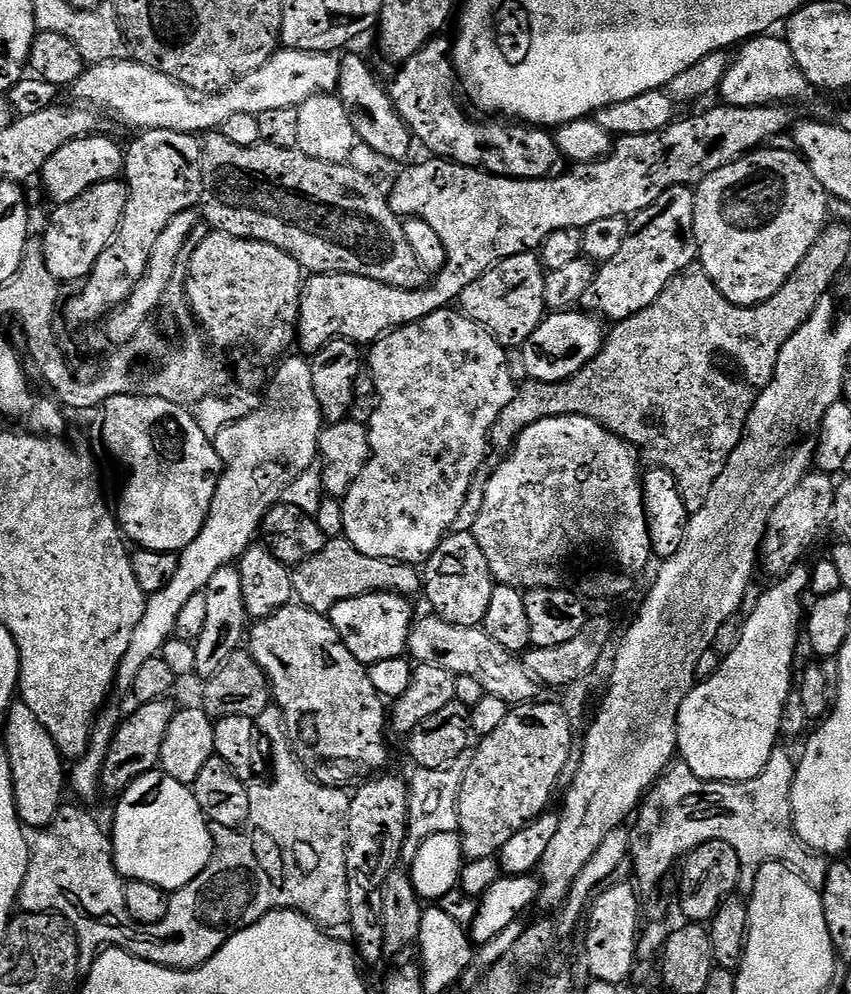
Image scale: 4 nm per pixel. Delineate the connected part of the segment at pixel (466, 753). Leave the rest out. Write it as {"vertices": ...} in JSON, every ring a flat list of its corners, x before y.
{"vertices":[[468,747,458,754,447,767,438,771,429,768,417,769,409,781,408,799,408,828,407,838,403,844,401,861,412,864,416,861,418,848,428,837,434,834,456,832,459,829,459,816,456,804,459,800,461,783,464,781,466,770,474,762,475,747]]}

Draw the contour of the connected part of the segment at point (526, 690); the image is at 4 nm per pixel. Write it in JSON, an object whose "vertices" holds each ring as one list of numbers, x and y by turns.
{"vertices":[[428,614,425,620,417,619,413,623,407,655,416,664,442,666,442,670,450,670,456,676,478,678,487,695,502,698,509,706,526,704,537,699,538,682,523,659,517,653,498,646,498,642,494,642,494,638,490,638,483,627,454,626,438,615]]}

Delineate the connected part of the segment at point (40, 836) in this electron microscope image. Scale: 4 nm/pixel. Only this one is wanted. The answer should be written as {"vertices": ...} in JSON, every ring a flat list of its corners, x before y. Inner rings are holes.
{"vertices":[[270,706,266,710,262,710,262,714,258,717,258,732,261,737,268,739,268,744,272,747,272,768,276,773,272,776,269,784,256,784,252,782,248,784,248,793,250,794,250,814,248,815,248,823,243,828,237,830,235,828,223,828,217,824,212,824,212,857,206,866,206,870,202,870,202,874,198,874,198,878,194,878,194,882,190,882,186,886,182,886,177,892,171,893,169,909,164,919,156,925,139,924,130,916,126,910,126,894,124,893,125,879,116,871,116,857,112,855,112,838,107,831,100,829,100,824,88,812,83,812,79,808,81,805,65,803,57,812,55,818,48,823,46,828,29,828,26,835,28,837,28,869,26,870,26,878,20,887,18,904,25,912,55,912,62,915,72,923,72,929,76,932,76,936,80,940,80,950,85,957,92,958,101,950,109,948,121,948,126,950,131,956,137,956,143,960,149,960,155,964,161,964,164,968,200,968,219,948,225,944,234,934,238,934,242,930,246,930,254,922,258,922,266,914,271,912,279,912,282,908,290,908,294,912,301,912,303,916,309,916,314,923,320,925,325,930,336,930,332,928,340,928,349,923,348,915,350,914,350,906,346,898,346,890,348,889,348,871,346,870,346,820,341,815,342,810,346,810,352,801,351,795,342,788,328,788,325,784,319,784,313,780,311,775,302,767,296,758,296,753,292,750,292,744,288,741,288,730,284,726,284,715,280,709]]}

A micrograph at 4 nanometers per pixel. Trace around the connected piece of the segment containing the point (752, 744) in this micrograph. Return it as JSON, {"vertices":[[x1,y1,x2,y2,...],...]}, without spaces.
{"vertices":[[798,566,793,572,789,572,786,576,781,576,775,581,773,588,768,588,760,596,760,601,752,608,752,613,747,613,744,621,744,629,742,630,742,638,738,642,738,647,734,649,730,655,723,657,720,662,720,668,708,680,700,680,692,692,682,702,680,713,678,714,678,730,676,731,676,747,678,756,686,766,690,766,694,770,694,774,700,780,722,780,731,782,733,780,749,780,754,778,760,771,768,765,768,759,772,757,772,753,777,751,778,744,776,740,781,739,780,723,782,722,782,714,784,707,788,701,788,696,794,690,794,676,792,680,792,663,796,660,796,639,802,636,802,608,800,612,800,595,807,593,810,588,810,572,807,567]]}

